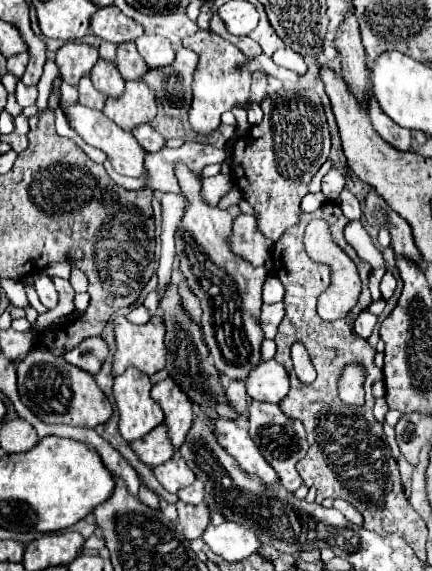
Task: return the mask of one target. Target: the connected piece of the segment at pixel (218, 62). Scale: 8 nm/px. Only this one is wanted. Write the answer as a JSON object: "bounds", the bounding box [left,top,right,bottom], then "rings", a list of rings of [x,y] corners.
{"bounds":[183,30,298,134],"rings":[[[199,30],[197,34],[183,40],[183,48],[193,50],[199,56],[199,66],[195,70],[193,80],[193,102],[189,110],[189,124],[199,134],[211,134],[221,124],[221,114],[227,110],[233,110],[235,106],[247,106],[249,102],[249,86],[251,76],[256,70],[268,72],[268,75],[282,81],[298,82],[298,74],[286,68],[277,66],[271,57],[261,54],[257,58],[245,58],[241,50],[237,50],[227,40],[219,38],[219,34]]]}

